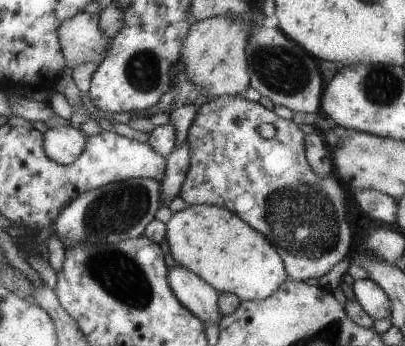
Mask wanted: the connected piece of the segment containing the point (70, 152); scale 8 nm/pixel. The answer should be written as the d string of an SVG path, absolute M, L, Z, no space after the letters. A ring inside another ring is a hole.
M69 124L45 130L45 150L52 164L70 165L84 154L90 136Z

